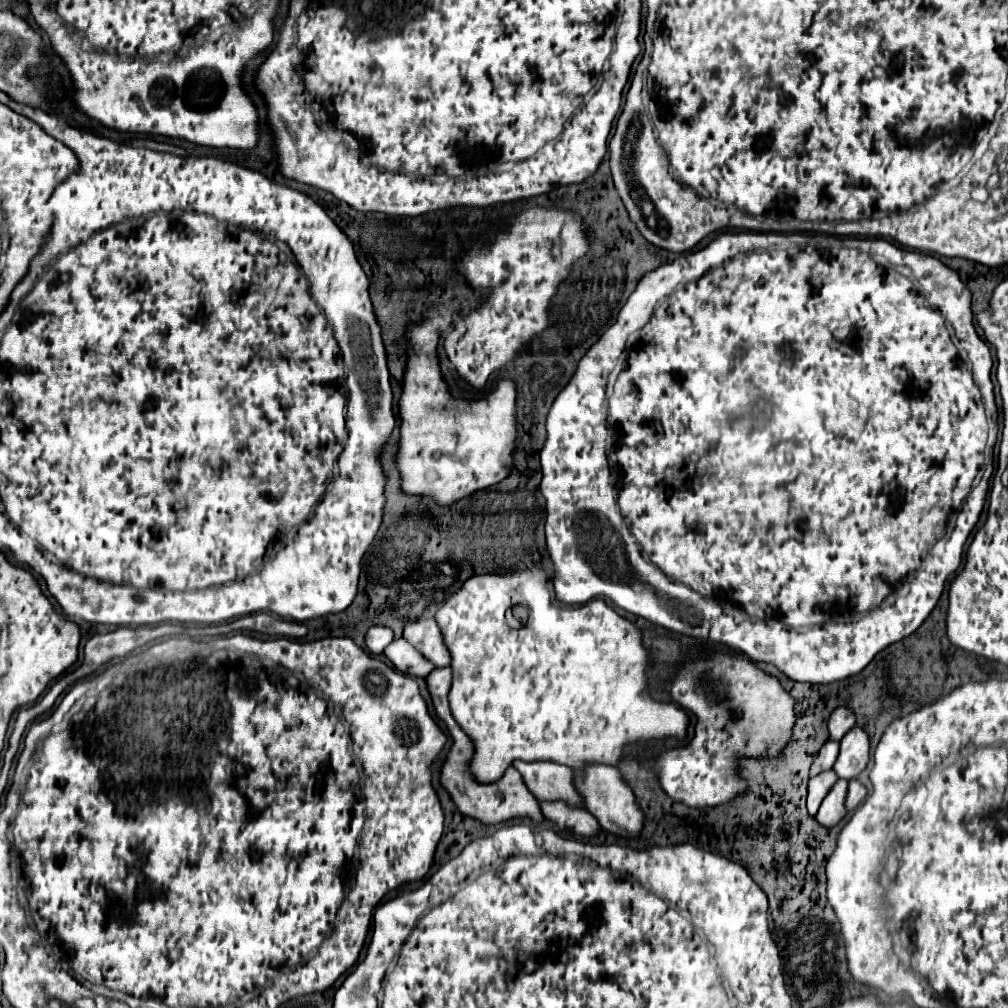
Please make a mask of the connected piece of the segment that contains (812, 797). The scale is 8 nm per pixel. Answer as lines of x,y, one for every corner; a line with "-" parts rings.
828,770
828,772
822,772
814,778
810,778
810,782
808,782
808,812
810,812
810,816
816,816
818,806
822,804
826,792
830,792
830,788
836,782
838,782
838,776
834,770

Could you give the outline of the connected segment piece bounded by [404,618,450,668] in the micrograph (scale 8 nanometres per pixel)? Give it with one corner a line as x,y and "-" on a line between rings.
432,618
408,624
404,628
404,638
414,648
418,648
418,652
422,652
422,656
426,656
426,660
430,660
436,668
450,664
450,654
442,642
440,628

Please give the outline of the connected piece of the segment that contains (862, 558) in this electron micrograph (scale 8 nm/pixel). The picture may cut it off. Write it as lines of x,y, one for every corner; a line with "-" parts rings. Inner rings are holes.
748,230
736,233
722,231
702,250
698,250
694,254
688,254
688,256
680,256
678,260
665,263
664,266
644,274
642,280
638,282
636,290
632,292
632,296
622,306
622,310
618,314
618,320
602,334
602,338
596,344
590,346
586,356
578,362
578,368
576,368
574,376
570,378
570,384
566,384
566,388
556,396
556,400
554,400
550,412
548,412
548,424
546,424
548,438
546,438
544,450
540,454
542,474
544,474
540,490
542,490
544,498
546,498
546,512
548,512
548,516
546,516
546,544
548,544
548,552
550,552
550,558
554,562
554,568
556,568
556,576
554,576
556,600
566,602
566,604
584,604
584,602
588,602
592,598
606,596
618,608
622,608
622,610
626,610
626,612
630,612
634,616
646,618
646,620
650,620
654,624
660,624
664,628
668,628
672,632
678,632
678,634
684,634
684,636
694,636
694,638
700,638
700,640
726,644
728,648
744,652
754,662
774,664
790,680
798,680
798,682
830,684
830,682
844,680
844,678
854,676
860,670
864,670
866,664
870,664
872,658
880,650
884,650
886,646
910,636
928,618
928,614
934,610
934,606
938,604
940,594
942,594
948,578
956,572
956,568
962,562
964,544
966,544
970,532
974,530
974,526
976,526
976,522
980,518
980,512
984,508
990,478
994,473
994,452
990,451
993,451
998,439
998,408
996,408
994,386
990,375
992,355
988,350
988,346
980,340
980,336
976,334
976,330
972,326
970,302
972,302
970,290
966,288
966,284
960,280
960,276
953,269
944,266
934,256
894,246
894,244
890,244
890,242
886,242
880,237
814,236
814,234
776,234
776,232
766,234
766,232
-
652,308
658,308
658,310
662,308
660,310
662,318
660,318
660,312
656,312
652,316
-
748,316
752,316
754,324
758,324
758,328
762,328
762,334
760,334
758,328
752,330
752,320
-
612,373
615,373
615,375
620,373
620,376
616,378
612,396
606,398
608,376
-
608,432
612,432
610,434
610,444
630,444
630,450
622,448
620,452
616,452
614,462
612,462
612,472
610,472
610,462
608,462
608,456
606,456
606,436
608,436
-
976,474
979,474
979,476
972,488
972,482
974,482
-
862,612
866,612
864,618
852,620
852,616
862,614

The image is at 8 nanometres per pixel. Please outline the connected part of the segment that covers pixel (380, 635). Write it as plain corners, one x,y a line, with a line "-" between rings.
372,626
368,632
366,632
366,648
372,652
372,654
382,654
384,648
394,640
394,634
390,628
386,626

